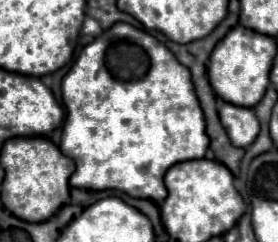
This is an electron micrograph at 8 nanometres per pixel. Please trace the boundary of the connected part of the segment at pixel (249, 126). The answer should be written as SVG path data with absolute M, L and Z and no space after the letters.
M224 102L218 112L220 112L220 122L222 122L224 130L228 132L230 142L234 146L246 148L256 140L260 124L258 124L258 118L252 108L234 106L234 104Z

